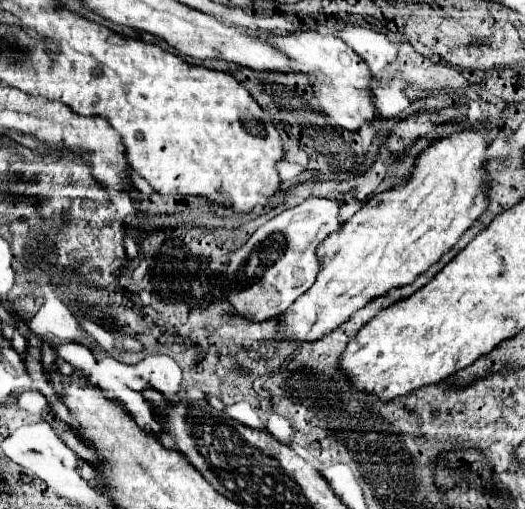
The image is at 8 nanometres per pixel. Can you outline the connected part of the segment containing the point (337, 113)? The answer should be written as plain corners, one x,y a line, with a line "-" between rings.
296,31
282,37
276,37
274,33
260,33
256,35
270,45
276,45
286,57
290,57
302,73
306,73
312,81
314,97
320,105
320,109
334,119
340,127
348,131
358,131
358,127
376,117
376,109
370,99
370,71
364,65
364,61
336,35
332,33
320,33
320,31

